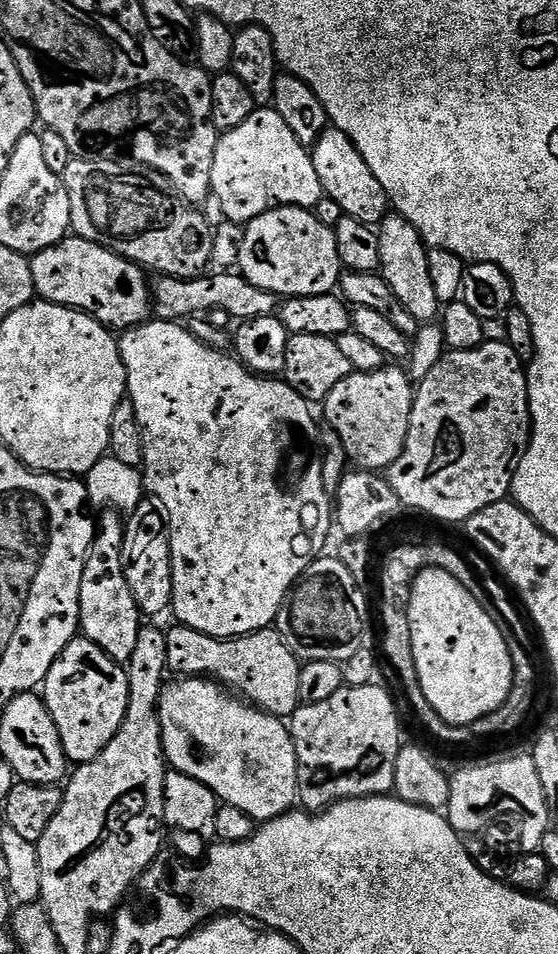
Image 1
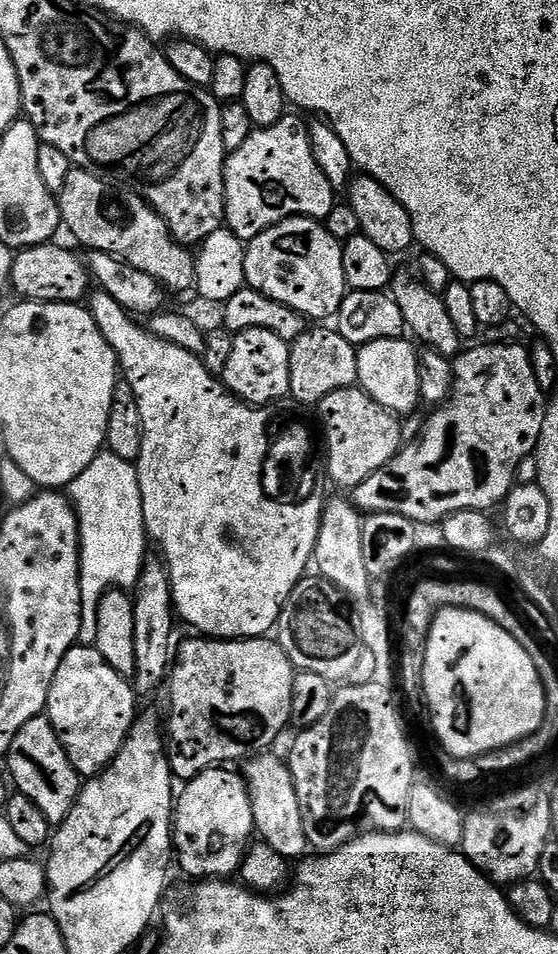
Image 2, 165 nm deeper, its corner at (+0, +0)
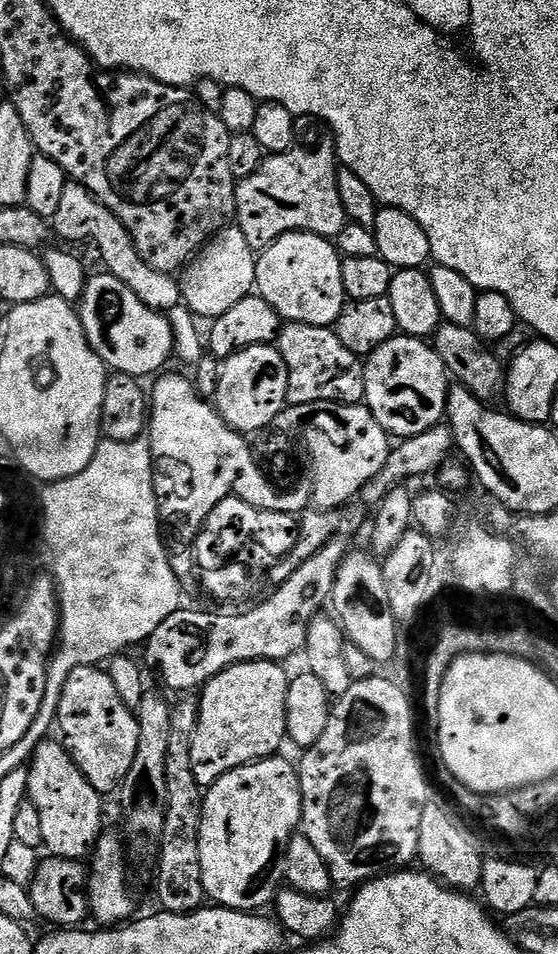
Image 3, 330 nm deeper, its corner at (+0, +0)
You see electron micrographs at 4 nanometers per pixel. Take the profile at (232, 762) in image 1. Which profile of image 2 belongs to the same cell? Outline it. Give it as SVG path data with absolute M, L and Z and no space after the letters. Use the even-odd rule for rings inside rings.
M261 754L251 757L242 768L242 775L248 784L250 802L254 810L256 832L259 839L265 844L274 846L278 854L289 858L300 858L309 851L309 846L298 794L294 790L294 778L290 774L287 763L281 757L279 760L272 755Z

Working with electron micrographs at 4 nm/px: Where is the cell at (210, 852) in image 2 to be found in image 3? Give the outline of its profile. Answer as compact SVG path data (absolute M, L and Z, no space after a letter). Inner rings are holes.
M283 755L269 756L255 764L222 774L204 794L202 826L198 834L198 858L202 862L202 886L205 897L213 905L232 908L236 912L264 910L273 903L282 887L282 853L289 839L297 835L302 821L302 790L295 763L283 760Z

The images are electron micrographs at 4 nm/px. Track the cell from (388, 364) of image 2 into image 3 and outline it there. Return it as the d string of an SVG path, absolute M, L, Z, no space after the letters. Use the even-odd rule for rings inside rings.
M397 334L390 342L378 346L378 350L374 350L371 356L367 357L364 365L364 381L366 390L363 403L372 411L374 418L378 418L378 422L388 431L389 437L417 436L436 427L445 419L450 377L442 358L438 358L435 347L423 339Z

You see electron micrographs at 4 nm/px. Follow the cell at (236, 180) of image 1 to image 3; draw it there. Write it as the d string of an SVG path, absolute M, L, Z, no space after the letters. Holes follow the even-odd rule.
M331 143L320 144L316 152L312 148L293 146L285 152L269 155L246 179L236 185L235 223L242 230L246 242L250 242L253 250L263 250L287 232L313 232L319 236L334 238L345 226L346 217L342 198L338 198L338 182L336 170L338 157Z

